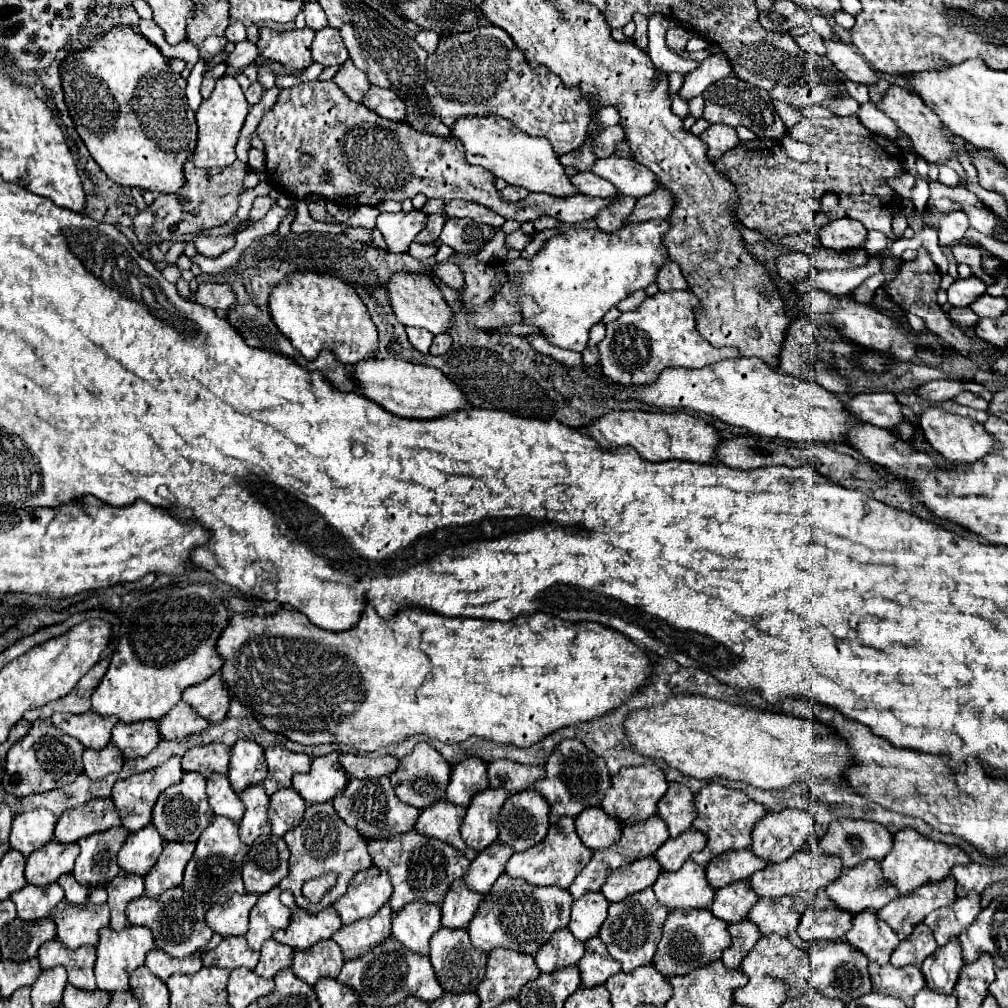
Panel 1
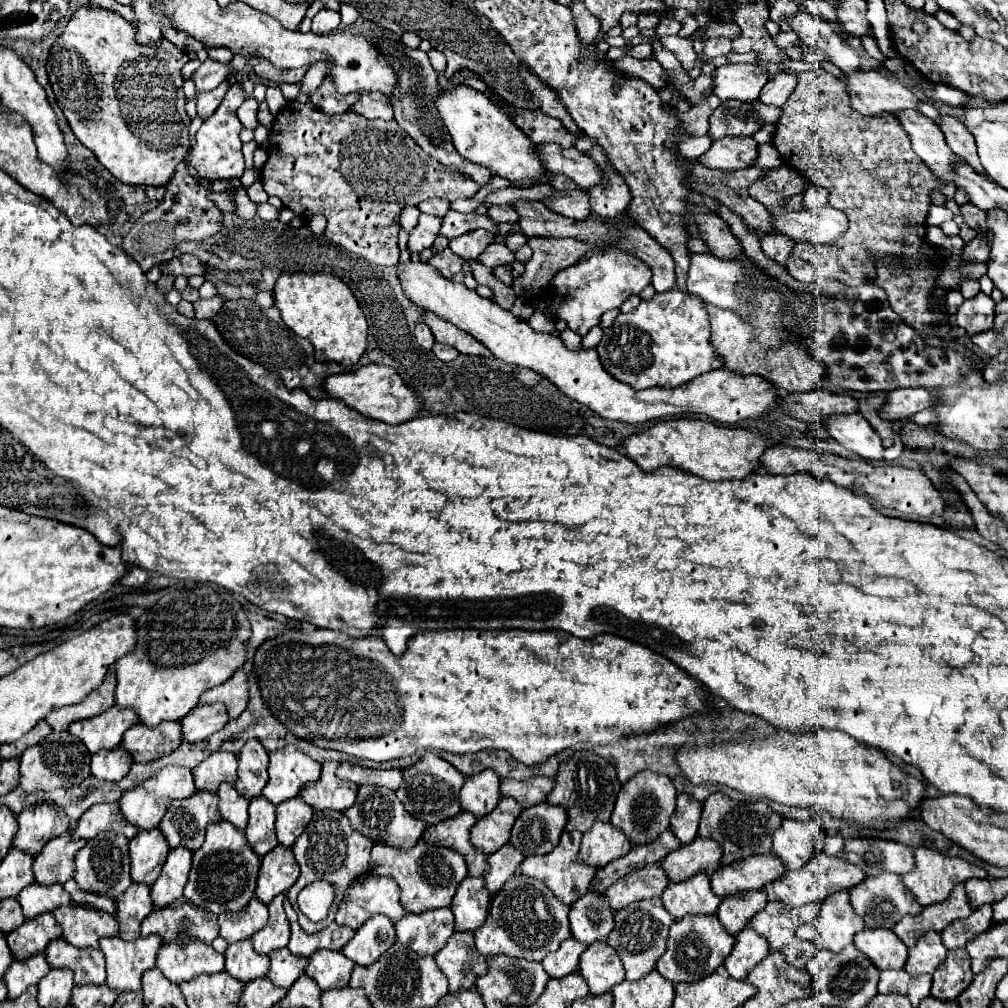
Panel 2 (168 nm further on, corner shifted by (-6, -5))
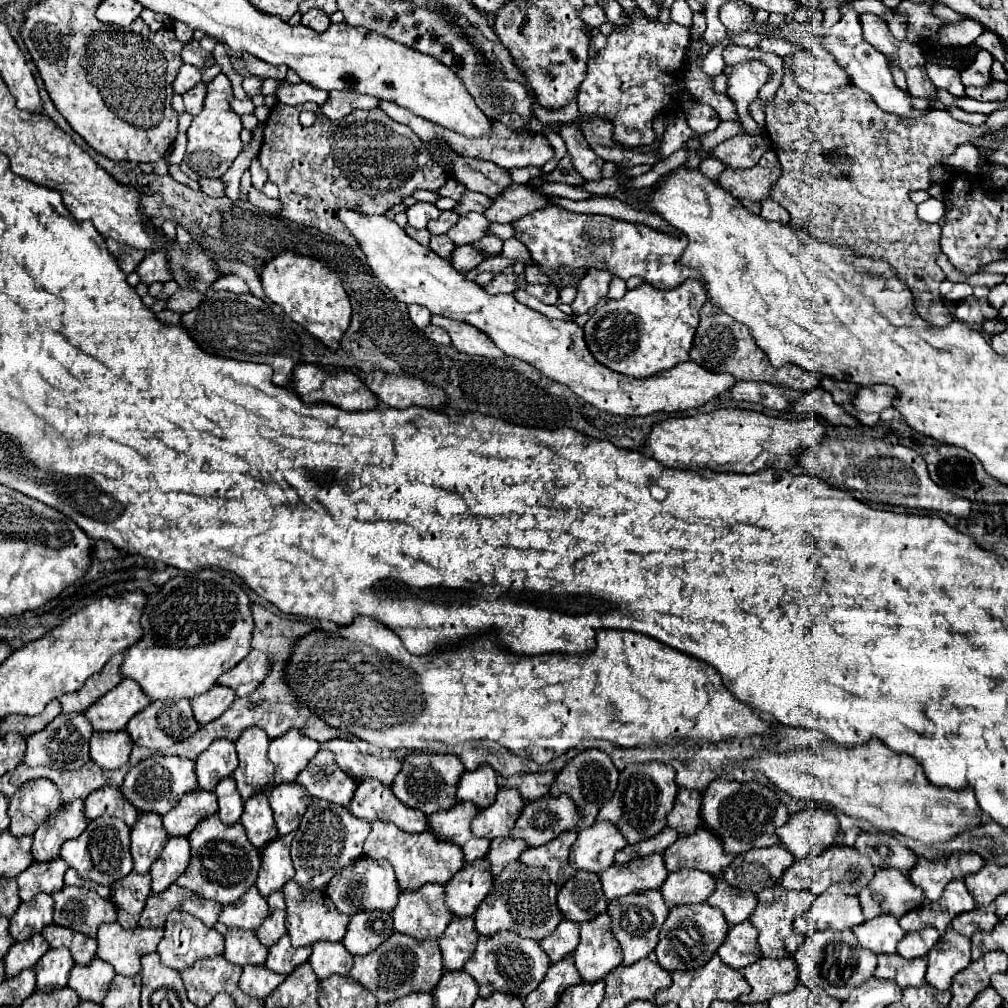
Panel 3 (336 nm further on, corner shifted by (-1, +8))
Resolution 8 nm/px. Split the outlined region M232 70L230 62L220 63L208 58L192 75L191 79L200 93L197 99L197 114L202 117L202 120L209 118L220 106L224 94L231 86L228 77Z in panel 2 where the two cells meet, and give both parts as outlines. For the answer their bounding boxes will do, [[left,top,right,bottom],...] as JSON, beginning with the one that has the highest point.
[[191,58,233,92],[197,81,231,120]]

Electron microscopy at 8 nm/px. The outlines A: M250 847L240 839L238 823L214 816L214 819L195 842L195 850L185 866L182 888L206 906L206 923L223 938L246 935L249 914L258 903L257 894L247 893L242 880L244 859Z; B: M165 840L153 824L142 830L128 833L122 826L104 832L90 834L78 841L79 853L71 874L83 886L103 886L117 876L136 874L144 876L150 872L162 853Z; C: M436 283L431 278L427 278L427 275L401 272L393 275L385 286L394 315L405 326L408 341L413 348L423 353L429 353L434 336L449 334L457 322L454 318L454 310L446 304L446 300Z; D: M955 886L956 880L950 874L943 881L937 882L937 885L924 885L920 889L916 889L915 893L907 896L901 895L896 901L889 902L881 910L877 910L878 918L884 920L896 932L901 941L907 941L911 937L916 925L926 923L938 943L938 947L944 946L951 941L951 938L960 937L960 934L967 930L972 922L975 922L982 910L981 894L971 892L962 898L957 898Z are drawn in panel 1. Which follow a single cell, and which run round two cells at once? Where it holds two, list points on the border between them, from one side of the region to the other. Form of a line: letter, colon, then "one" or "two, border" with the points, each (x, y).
A: two, border (246, 893), (236, 893), (226, 901), (217, 902), (207, 908)
B: two, border (129, 833), (116, 856), (117, 865), (125, 874)
C: two, border (405, 327), (421, 326), (433, 336)
D: two, border (957, 898), (949, 905), (932, 911), (923, 920), (924, 922)

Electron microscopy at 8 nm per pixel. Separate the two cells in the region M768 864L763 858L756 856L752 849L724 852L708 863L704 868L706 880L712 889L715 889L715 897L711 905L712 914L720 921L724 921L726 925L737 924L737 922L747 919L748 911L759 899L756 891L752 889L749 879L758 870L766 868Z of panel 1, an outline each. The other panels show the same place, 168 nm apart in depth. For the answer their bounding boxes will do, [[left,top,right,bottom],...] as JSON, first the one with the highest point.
[[704,849,768,891],[711,879,758,925]]

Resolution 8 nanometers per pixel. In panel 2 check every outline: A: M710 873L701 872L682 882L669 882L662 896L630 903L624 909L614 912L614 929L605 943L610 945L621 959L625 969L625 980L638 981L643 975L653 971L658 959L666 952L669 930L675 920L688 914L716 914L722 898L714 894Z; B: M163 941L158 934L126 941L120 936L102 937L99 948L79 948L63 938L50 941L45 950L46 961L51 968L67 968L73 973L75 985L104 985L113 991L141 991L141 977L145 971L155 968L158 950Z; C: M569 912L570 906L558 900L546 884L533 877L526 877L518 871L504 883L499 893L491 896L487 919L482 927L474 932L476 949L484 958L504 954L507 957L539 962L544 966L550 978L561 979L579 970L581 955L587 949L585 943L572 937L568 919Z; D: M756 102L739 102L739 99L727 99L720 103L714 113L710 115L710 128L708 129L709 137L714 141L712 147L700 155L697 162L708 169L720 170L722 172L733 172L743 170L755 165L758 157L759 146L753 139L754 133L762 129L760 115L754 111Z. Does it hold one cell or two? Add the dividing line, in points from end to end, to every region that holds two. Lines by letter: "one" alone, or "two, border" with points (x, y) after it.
A: two, border (661, 896), (662, 905), (675, 919)
B: two, border (99, 948), (104, 956), (106, 983)
C: two, border (571, 937), (566, 938), (554, 950), (538, 961)
D: two, border (752, 136), (728, 135), (714, 141)

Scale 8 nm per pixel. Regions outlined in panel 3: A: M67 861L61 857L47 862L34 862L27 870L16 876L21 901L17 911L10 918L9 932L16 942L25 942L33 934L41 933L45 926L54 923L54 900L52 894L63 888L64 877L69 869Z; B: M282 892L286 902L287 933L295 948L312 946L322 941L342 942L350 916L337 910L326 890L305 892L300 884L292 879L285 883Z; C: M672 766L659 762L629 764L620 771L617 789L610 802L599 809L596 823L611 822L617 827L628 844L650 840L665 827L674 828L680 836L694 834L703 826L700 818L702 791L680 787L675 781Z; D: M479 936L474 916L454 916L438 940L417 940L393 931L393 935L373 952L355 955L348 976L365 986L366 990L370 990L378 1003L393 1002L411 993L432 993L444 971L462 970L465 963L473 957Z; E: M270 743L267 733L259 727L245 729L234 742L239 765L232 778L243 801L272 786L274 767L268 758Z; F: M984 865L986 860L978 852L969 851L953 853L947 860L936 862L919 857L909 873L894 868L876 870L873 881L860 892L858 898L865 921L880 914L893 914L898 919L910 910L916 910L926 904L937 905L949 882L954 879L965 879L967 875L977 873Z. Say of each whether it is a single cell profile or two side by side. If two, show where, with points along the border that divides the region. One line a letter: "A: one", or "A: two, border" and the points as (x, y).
A: two, border (51, 895), (42, 892), (37, 893), (28, 901), (21, 901)
B: one
C: two, border (680, 787), (674, 798), (673, 807), (666, 818), (668, 826)
D: two, border (438, 940), (441, 955), (444, 970)
E: one
F: two, border (909, 873), (909, 879), (921, 889), (927, 903)

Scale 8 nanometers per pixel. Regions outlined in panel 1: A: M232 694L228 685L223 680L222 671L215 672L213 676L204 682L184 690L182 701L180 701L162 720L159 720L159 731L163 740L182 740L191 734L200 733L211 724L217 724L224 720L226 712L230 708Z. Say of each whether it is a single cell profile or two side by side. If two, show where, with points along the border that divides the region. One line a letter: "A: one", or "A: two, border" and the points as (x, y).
A: two, border (182, 701), (190, 704), (211, 723)

